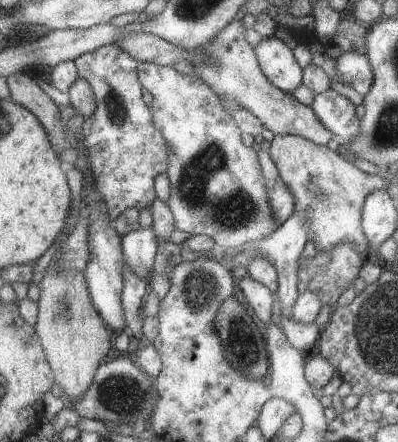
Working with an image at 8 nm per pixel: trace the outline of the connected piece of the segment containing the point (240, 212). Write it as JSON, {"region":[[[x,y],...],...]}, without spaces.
{"region":[[[137,62],[137,73],[144,89],[153,95],[151,111],[153,122],[168,145],[168,179],[171,195],[168,199],[175,229],[212,237],[215,243],[228,249],[236,249],[250,241],[258,241],[278,229],[270,209],[270,197],[266,193],[266,181],[257,153],[241,138],[241,129],[226,109],[223,101],[200,78],[178,72],[174,67],[150,62]]]}

